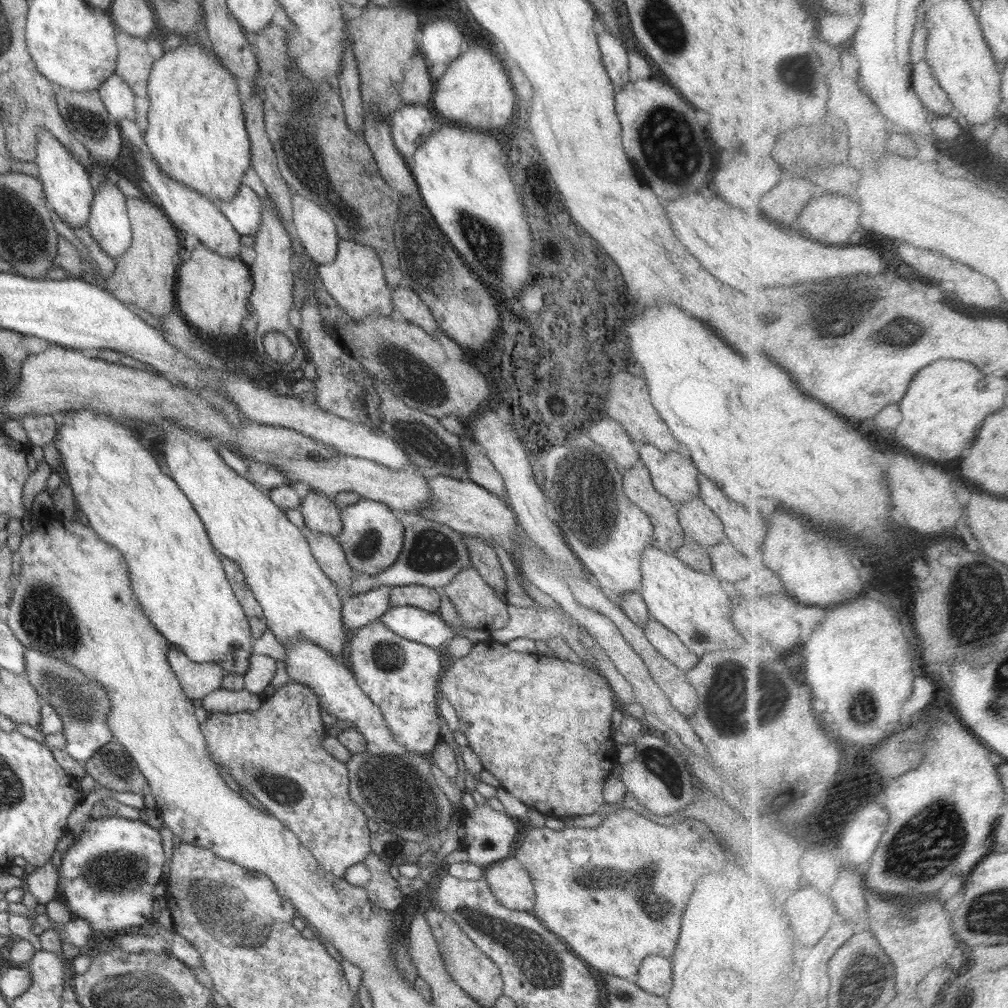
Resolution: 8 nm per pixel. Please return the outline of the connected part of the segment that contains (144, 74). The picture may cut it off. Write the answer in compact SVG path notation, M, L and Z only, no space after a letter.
M118 32L116 43L118 47L116 74L130 85L136 96L148 98L147 84L155 60L148 53L146 40Z

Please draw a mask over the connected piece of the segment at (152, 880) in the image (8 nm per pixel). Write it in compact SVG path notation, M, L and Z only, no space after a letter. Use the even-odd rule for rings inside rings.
M110 816L110 817L100 817L98 820L90 820L86 822L82 835L80 838L74 841L74 844L70 846L70 849L65 854L62 859L62 864L60 864L60 874L59 882L62 885L61 896L64 898L63 904L69 912L74 913L75 916L72 916L72 920L85 919L90 923L90 927L93 930L93 934L104 934L105 937L119 936L119 934L126 934L129 930L137 930L141 926L146 925L150 921L155 920L155 914L157 913L156 900L154 899L154 888L156 884L159 884L163 878L162 868L166 861L166 856L164 855L164 850L162 847L160 832L157 829L154 829L152 826L149 826L144 818L138 820L128 820L122 816Z

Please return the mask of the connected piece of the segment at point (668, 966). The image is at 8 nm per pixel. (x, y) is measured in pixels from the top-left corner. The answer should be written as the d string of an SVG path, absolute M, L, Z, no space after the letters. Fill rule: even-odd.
M648 955L643 958L638 974L632 978L645 992L666 996L672 989L672 963L670 958L660 955Z

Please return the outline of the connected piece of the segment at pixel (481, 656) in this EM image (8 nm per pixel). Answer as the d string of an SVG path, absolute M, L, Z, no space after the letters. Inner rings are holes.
M496 640L474 644L470 653L451 660L446 667L438 690L457 712L457 730L465 734L483 768L502 782L502 788L547 817L602 812L606 803L602 794L604 782L618 762L611 719L615 694L601 672L535 650L517 652Z

